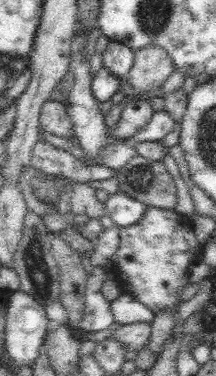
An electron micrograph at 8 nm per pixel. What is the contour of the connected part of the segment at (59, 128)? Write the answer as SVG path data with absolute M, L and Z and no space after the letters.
M48 100L43 105L39 115L39 128L42 132L53 133L56 136L72 136L74 142L79 145L77 135L74 132L74 124L68 117L68 109L65 101Z

